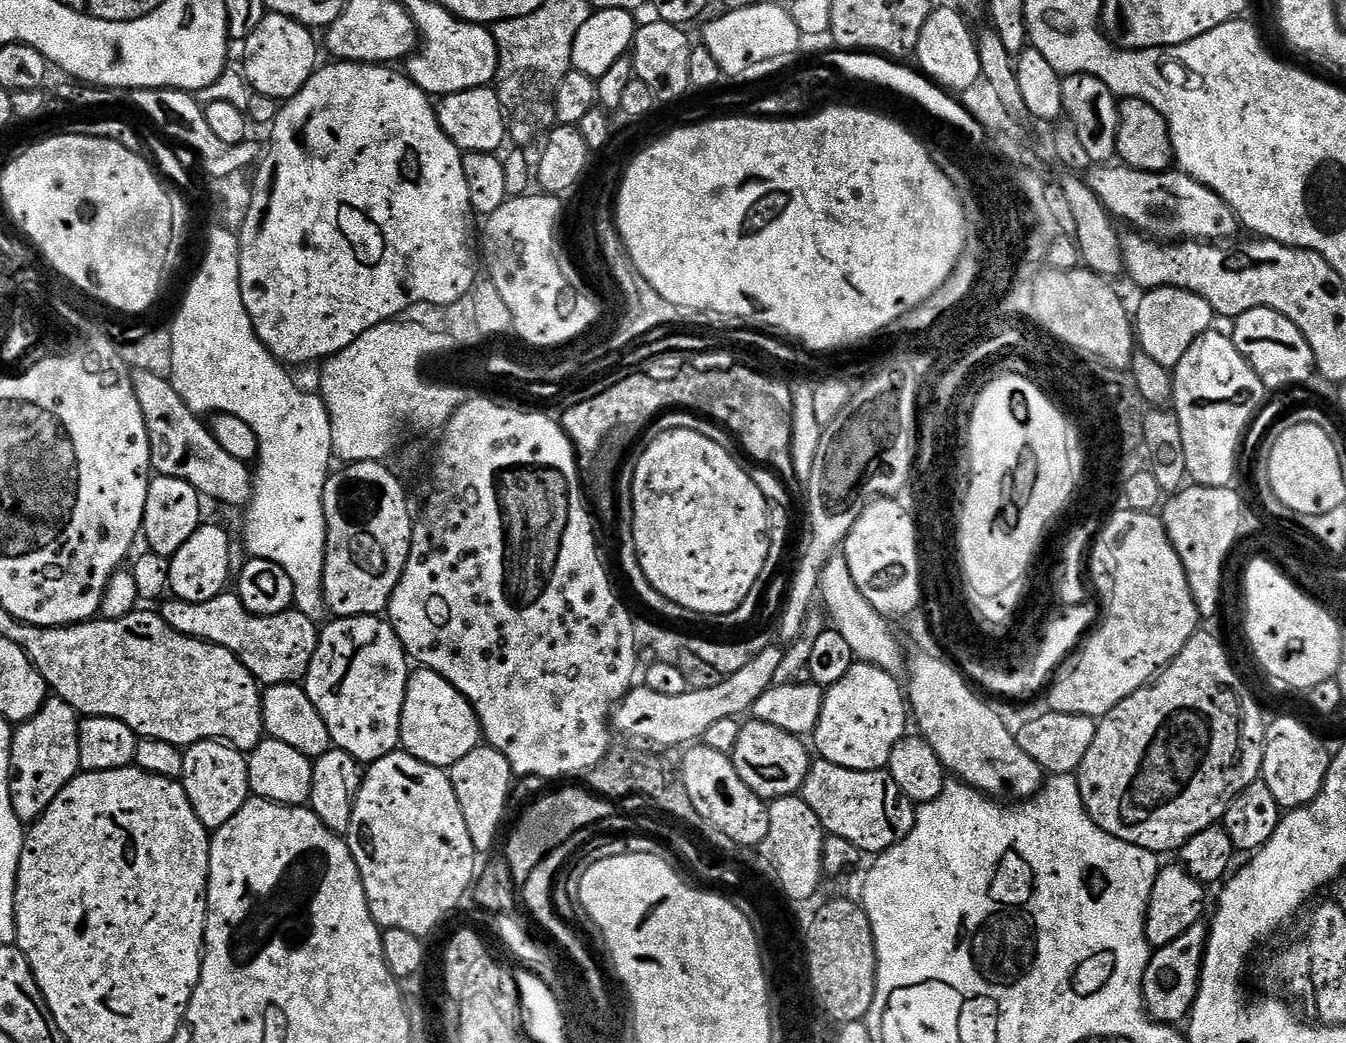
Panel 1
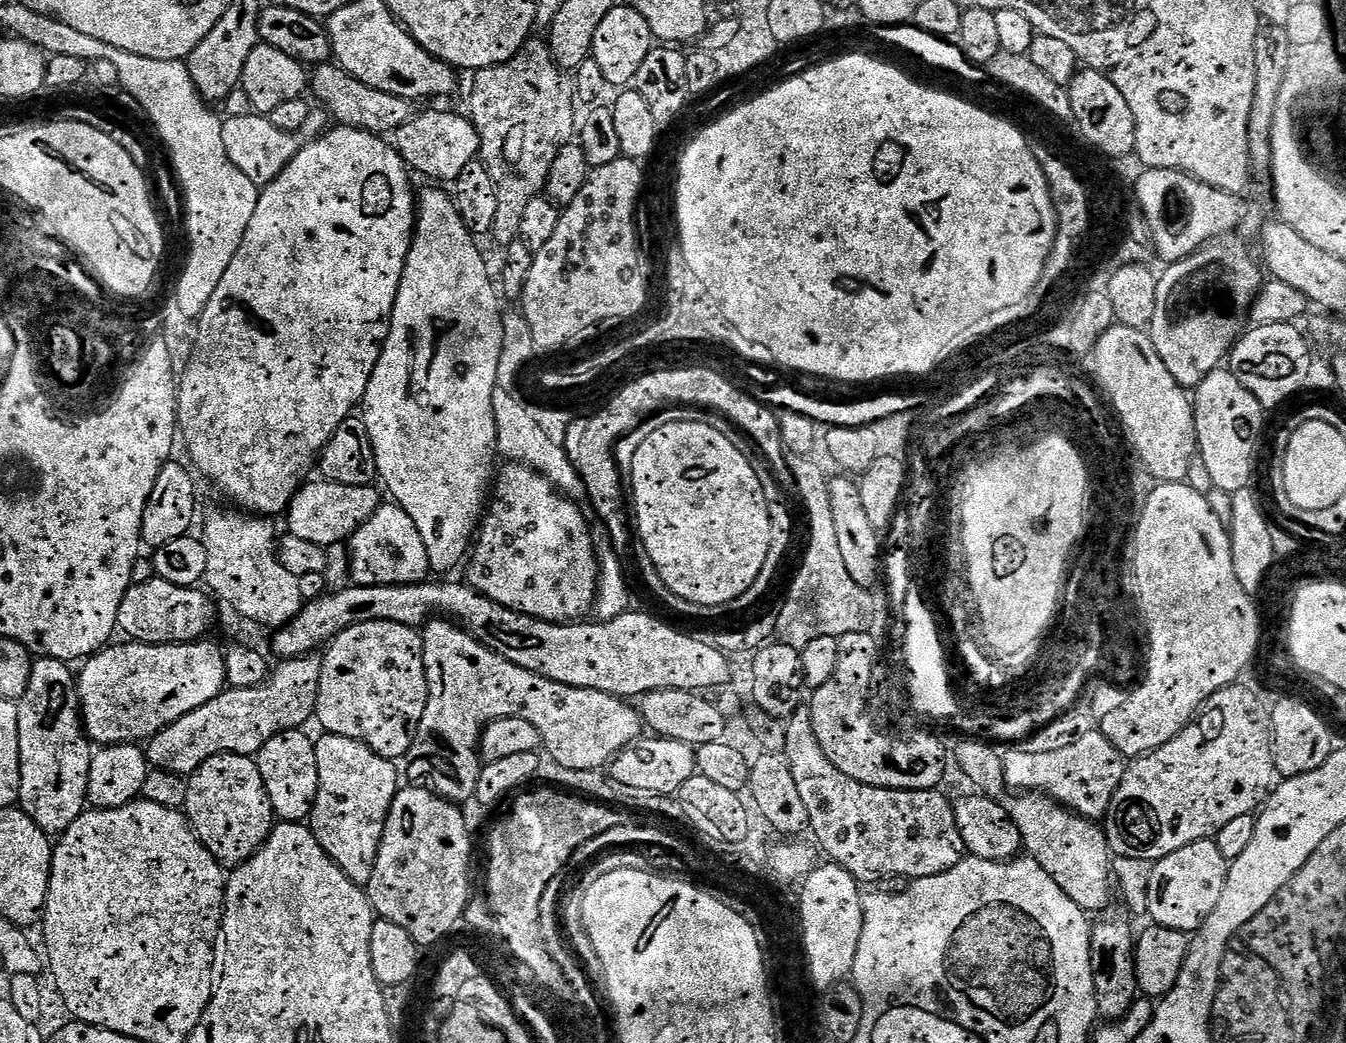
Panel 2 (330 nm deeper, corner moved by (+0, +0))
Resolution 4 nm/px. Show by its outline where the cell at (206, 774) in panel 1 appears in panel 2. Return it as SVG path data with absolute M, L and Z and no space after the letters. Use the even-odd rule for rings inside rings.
M222 754L202 762L202 766L187 777L188 793L183 811L188 817L197 838L210 850L210 854L225 870L231 870L250 859L264 844L264 840L272 833L274 817L270 798L266 794L266 786L262 782L262 774L258 774L258 766L251 756L235 756Z

